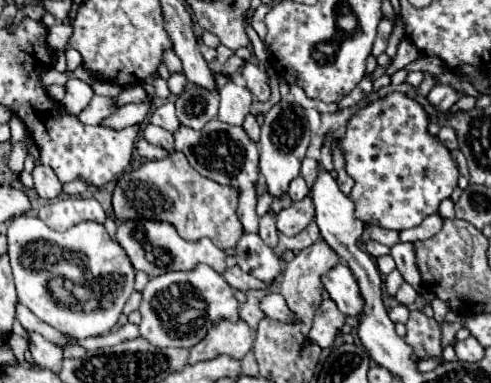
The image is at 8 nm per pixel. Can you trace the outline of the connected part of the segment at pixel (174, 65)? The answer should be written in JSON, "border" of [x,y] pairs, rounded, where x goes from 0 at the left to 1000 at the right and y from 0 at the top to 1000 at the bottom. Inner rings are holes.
{"border":[[[342,131],[334,138],[332,164],[342,178],[346,193],[350,191],[375,191],[371,180],[371,164],[367,154],[358,146],[352,131]]]}

